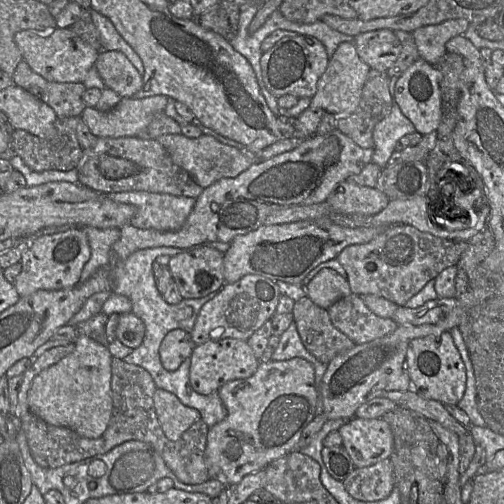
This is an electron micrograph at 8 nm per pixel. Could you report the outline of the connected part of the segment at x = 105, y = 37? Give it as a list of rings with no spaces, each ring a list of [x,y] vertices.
[[[90,9],[91,18],[100,33],[102,50],[111,51],[117,50],[127,56],[131,63],[136,67],[139,74],[143,76],[144,66],[139,55],[133,48],[123,39],[120,33],[116,30],[113,23],[104,15]]]

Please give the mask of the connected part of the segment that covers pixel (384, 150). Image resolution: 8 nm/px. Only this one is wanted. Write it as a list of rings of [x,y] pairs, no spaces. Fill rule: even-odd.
[[[392,77],[389,92],[392,97],[390,113],[373,128],[374,152],[372,162],[380,168],[387,166],[388,160],[395,151],[395,145],[404,135],[416,132],[412,122],[403,115],[395,100],[395,83],[398,77]]]

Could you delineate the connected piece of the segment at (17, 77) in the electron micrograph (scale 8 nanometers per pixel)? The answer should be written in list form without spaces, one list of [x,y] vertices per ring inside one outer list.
[[[23,59],[12,76],[16,86],[33,94],[49,105],[57,117],[79,117],[86,107],[83,83],[58,83],[48,81],[34,72]]]

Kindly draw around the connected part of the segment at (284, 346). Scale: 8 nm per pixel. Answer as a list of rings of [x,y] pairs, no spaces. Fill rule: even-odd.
[[[292,321],[290,326],[280,336],[280,341],[272,354],[273,361],[284,361],[294,357],[300,357],[310,362],[315,371],[315,385],[318,393],[321,393],[321,382],[326,372],[327,365],[318,361],[303,345],[297,331],[296,323]]]

